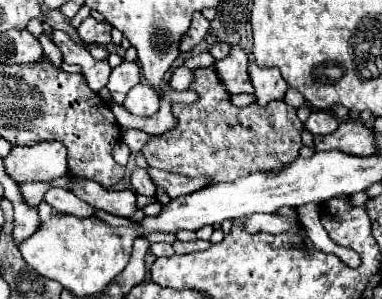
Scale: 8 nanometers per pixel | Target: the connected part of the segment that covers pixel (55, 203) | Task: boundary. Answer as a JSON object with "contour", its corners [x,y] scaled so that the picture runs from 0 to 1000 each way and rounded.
{"contour":[[[126,629],[115,642],[115,676],[131,682],[157,716],[183,716],[183,722],[241,722],[246,716],[246,696],[236,682],[204,669],[188,642],[168,629]]]}

